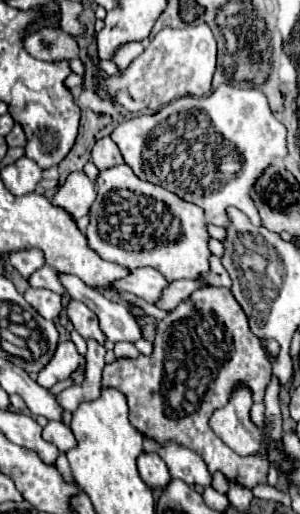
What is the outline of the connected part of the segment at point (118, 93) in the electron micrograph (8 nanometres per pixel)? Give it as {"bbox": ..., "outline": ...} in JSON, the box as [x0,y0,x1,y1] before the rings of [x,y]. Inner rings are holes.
{"bbox":[105,22,217,112],"outline":[[[205,22],[185,28],[163,28],[149,42],[145,52],[121,72],[121,78],[107,78],[105,90],[129,112],[139,112],[143,108],[159,110],[167,102],[181,96],[205,96],[211,90],[216,64],[217,43]]]}

